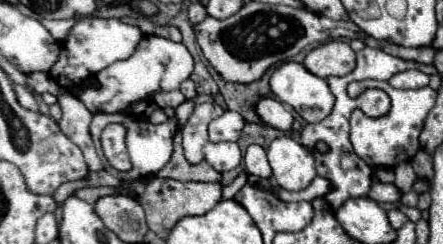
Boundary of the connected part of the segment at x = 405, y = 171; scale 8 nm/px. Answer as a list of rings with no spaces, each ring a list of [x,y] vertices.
[[[401,163],[401,167],[395,167],[395,181],[393,183],[403,193],[411,191],[411,185],[415,183],[415,179],[417,179],[417,173],[415,173],[415,169],[413,169],[411,163]]]

